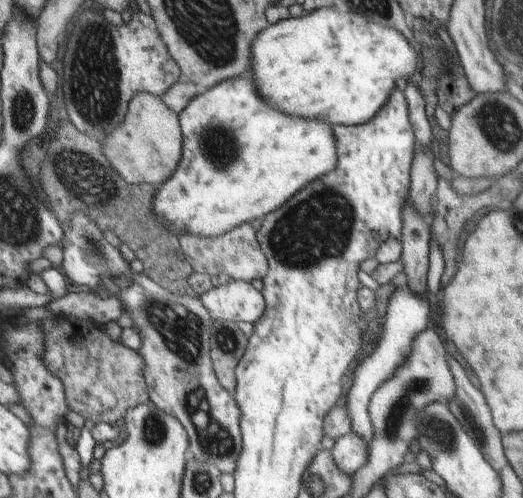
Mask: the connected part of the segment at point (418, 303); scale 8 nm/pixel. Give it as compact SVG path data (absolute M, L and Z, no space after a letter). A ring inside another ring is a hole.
M401 279L401 282L397 284L397 289L394 289L387 299L385 313L380 320L383 327L381 327L377 345L373 347L371 355L367 355L359 363L359 369L353 371L353 385L345 393L344 405L345 411L347 411L347 419L349 419L349 429L353 435L357 435L365 443L365 455L369 453L371 439L373 439L373 433L375 433L375 429L371 427L371 421L369 421L369 413L367 413L369 399L379 385L389 381L389 377L395 371L399 371L399 365L405 363L405 359L411 355L413 341L419 337L419 333L426 330L427 321L429 321L430 309L427 293L421 293L421 295L413 293L406 282L406 280Z

